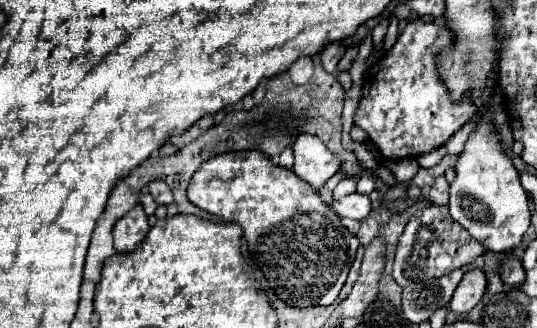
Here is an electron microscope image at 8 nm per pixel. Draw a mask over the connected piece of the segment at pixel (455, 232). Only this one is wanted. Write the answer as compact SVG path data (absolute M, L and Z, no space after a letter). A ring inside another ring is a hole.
M427 206L415 216L405 226L405 232L399 238L397 244L397 254L395 254L395 264L393 264L393 278L401 278L401 264L425 264L423 268L423 278L441 278L443 274L451 272L455 266L453 264L471 264L477 256L481 256L485 248L469 234L467 228L457 224L451 216L447 206Z

